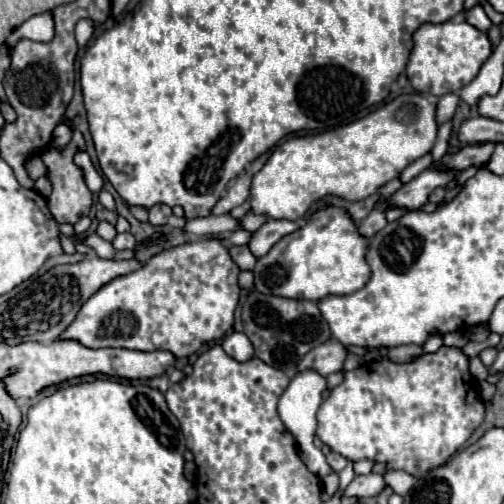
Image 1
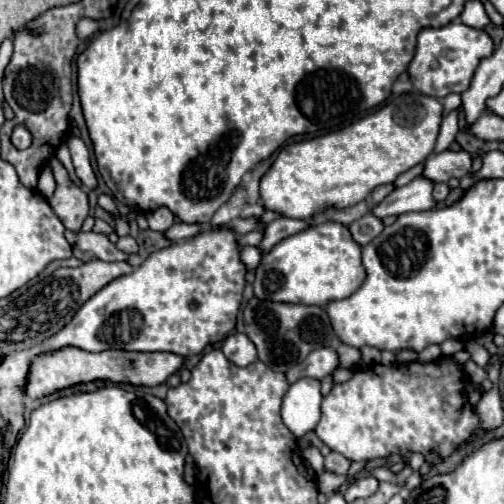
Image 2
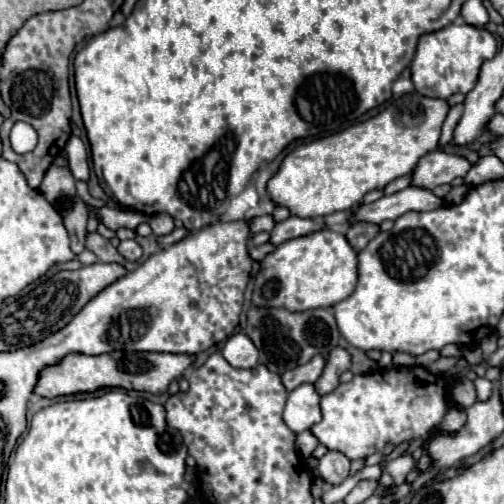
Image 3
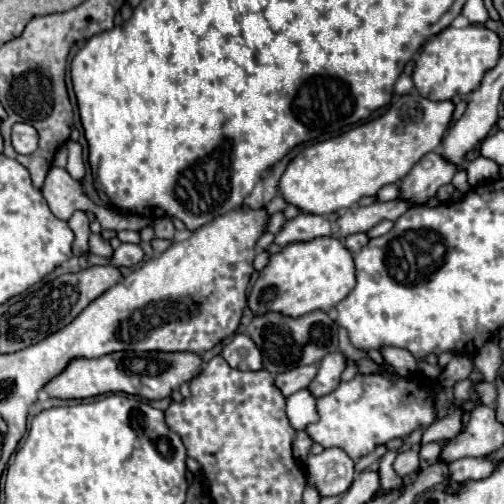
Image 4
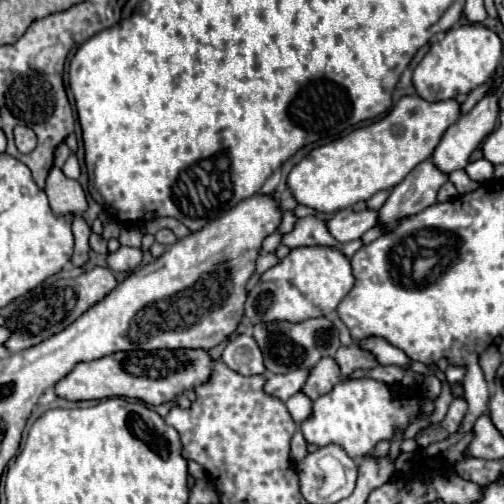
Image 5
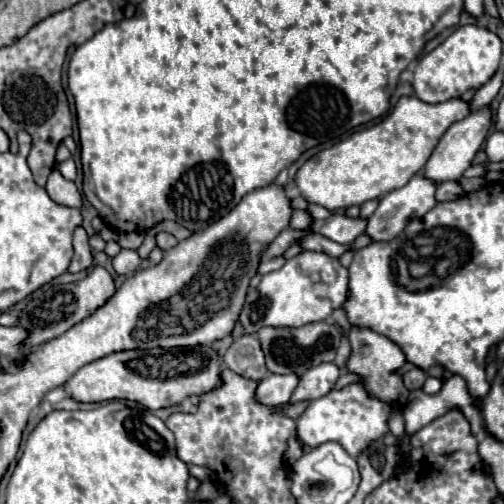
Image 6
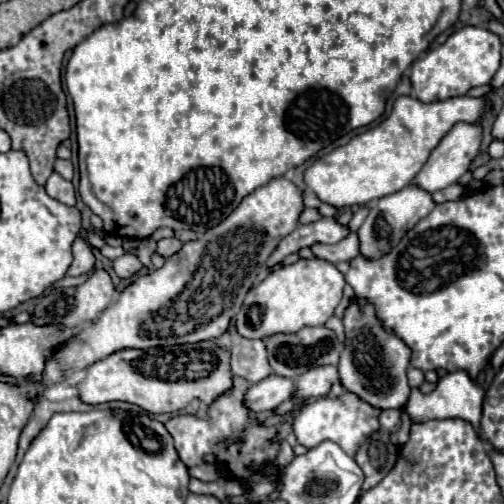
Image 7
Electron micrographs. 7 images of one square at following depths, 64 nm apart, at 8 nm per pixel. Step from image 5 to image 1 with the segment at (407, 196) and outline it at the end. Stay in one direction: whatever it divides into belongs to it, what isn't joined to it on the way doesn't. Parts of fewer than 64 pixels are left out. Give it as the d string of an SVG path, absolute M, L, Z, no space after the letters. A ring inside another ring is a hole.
M482 142L478 146L466 146L452 156L444 156L442 166L444 168L456 168L456 170L466 170L470 166L486 166L492 152L494 152L494 142Z

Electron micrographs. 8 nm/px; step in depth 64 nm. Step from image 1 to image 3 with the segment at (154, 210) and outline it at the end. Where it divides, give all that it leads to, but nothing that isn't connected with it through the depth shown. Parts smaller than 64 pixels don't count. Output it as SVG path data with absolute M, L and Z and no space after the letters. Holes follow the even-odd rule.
M164 212L152 216L152 218L148 220L148 224L150 224L150 228L152 228L152 232L154 232L156 236L170 234L170 232L174 230L174 218L168 216L168 214L164 214Z

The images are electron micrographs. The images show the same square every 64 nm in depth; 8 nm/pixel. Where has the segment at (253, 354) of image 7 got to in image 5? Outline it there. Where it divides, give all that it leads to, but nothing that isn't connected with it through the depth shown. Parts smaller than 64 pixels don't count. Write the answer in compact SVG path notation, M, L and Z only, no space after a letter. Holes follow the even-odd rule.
M240 334L234 340L228 342L228 346L224 348L222 360L226 362L226 366L230 366L232 370L250 376L250 374L264 374L264 362L262 362L262 352L256 344L256 340L248 334Z

